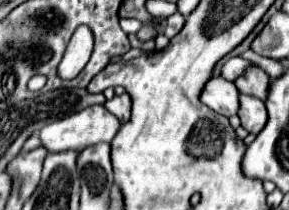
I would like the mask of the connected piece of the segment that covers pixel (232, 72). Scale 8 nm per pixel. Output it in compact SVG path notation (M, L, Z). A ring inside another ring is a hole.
M231 57L231 59L227 59L227 61L221 65L221 77L225 77L227 81L233 81L233 79L237 79L249 65L251 65L251 63L245 61L245 59L241 59L241 57Z

